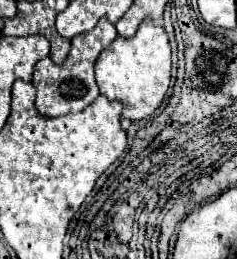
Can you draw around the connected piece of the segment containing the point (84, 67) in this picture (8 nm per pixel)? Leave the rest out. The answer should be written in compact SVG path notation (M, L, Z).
M100 19L92 31L82 33L72 39L70 55L62 65L54 65L48 57L38 61L34 67L34 77L32 77L32 83L38 89L38 97L36 97L38 113L44 117L62 117L68 113L78 113L84 107L88 107L100 95L98 85L94 81L94 63L96 63L98 55L116 37L118 37L116 27L108 19Z

